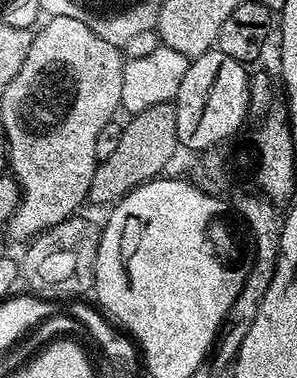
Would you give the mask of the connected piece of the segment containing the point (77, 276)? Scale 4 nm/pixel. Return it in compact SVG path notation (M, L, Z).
M81 215L67 217L62 223L50 227L39 237L33 237L24 258L19 258L20 277L29 285L31 292L37 297L45 299L57 299L56 297L68 297L67 299L83 298L83 293L93 288L96 276L96 256L100 246L99 224L87 221Z

